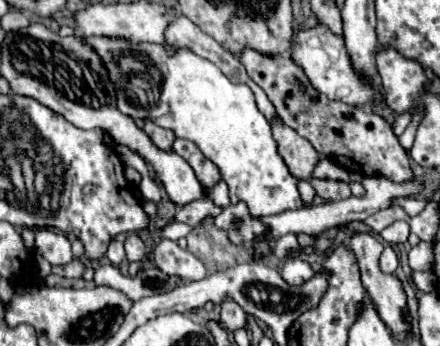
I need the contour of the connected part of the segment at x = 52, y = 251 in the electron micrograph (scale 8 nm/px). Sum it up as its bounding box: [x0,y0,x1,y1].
[36,229,72,265]

